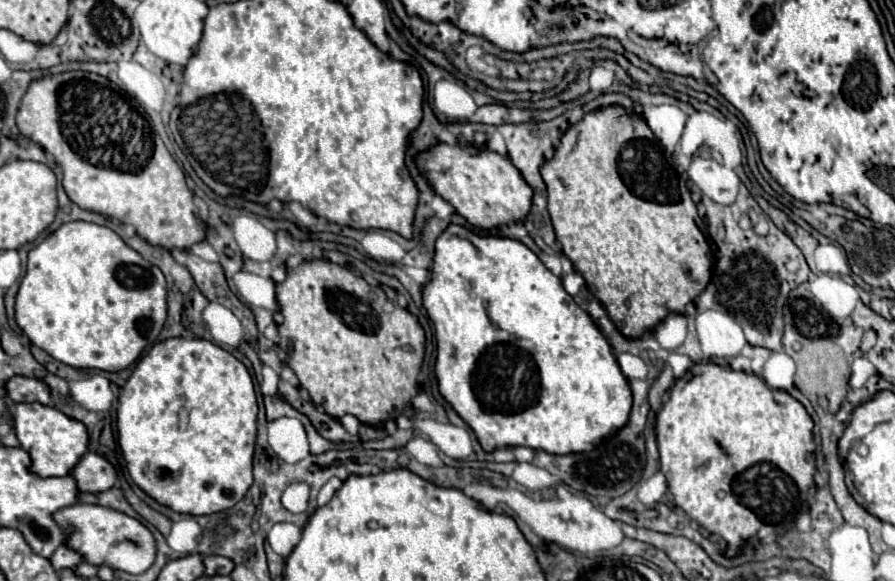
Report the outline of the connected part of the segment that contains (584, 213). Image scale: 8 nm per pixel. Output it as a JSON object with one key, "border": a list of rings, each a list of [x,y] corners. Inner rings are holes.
{"border":[[[606,107],[606,109],[584,115],[584,119],[578,125],[572,125],[562,135],[562,145],[556,149],[554,157],[542,165],[542,179],[548,187],[548,211],[550,211],[552,225],[554,225],[554,231],[562,245],[564,255],[574,263],[576,271],[582,273],[588,289],[590,291],[594,289],[594,295],[603,303],[610,319],[616,323],[618,331],[624,337],[640,339],[648,329],[654,329],[660,321],[664,321],[668,313],[682,315],[686,311],[686,305],[690,305],[710,283],[710,273],[712,273],[710,243],[696,225],[696,219],[698,219],[696,203],[692,201],[684,179],[680,179],[676,169],[670,165],[668,153],[664,151],[664,147],[660,145],[660,141],[654,137],[654,133],[650,131],[650,127],[646,125],[646,121],[640,115],[634,115],[634,113],[628,115],[620,107]]]}

